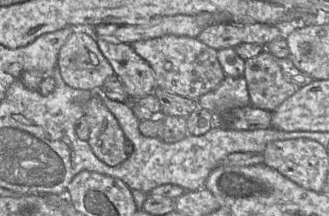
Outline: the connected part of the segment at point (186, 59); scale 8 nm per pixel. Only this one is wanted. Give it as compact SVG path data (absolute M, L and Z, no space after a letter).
M166 35L137 41L131 46L153 70L156 87L169 93L197 101L202 95L215 90L226 77L217 50L205 45L197 37Z

